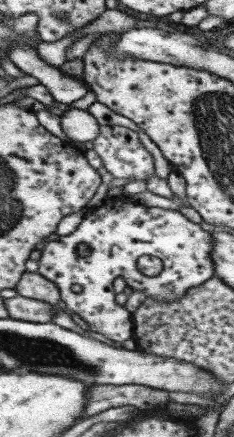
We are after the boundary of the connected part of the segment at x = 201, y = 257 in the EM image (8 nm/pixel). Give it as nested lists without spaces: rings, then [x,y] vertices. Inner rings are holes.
[[[123,195],[109,196],[101,206],[86,211],[75,231],[66,236],[50,238],[40,248],[42,255],[38,261],[39,272],[37,273],[59,288],[60,299],[66,303],[67,309],[71,309],[83,321],[87,321],[91,331],[119,342],[127,341],[132,336],[133,323],[132,314],[115,302],[113,281],[117,277],[123,277],[131,289],[143,291],[145,297],[173,303],[181,299],[191,287],[199,287],[215,273],[210,259],[213,250],[211,233],[189,220],[179,210],[145,207]],[[143,255],[159,258],[163,262],[163,271],[155,276],[144,275],[137,268],[137,260]],[[73,285],[81,285],[81,291],[77,293],[73,291]]]

